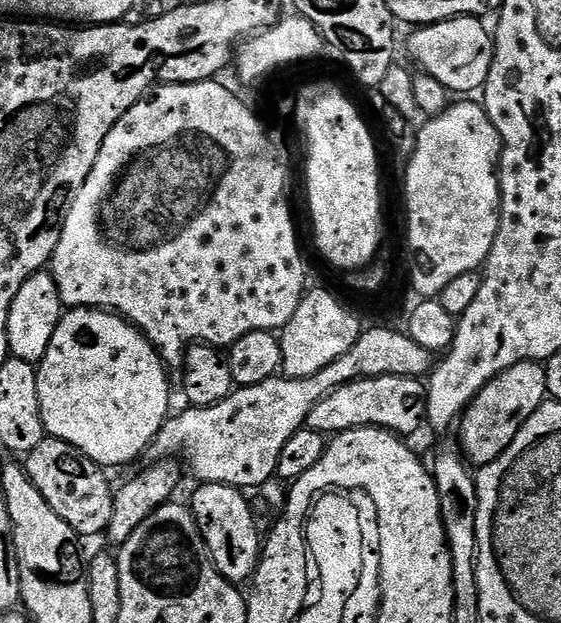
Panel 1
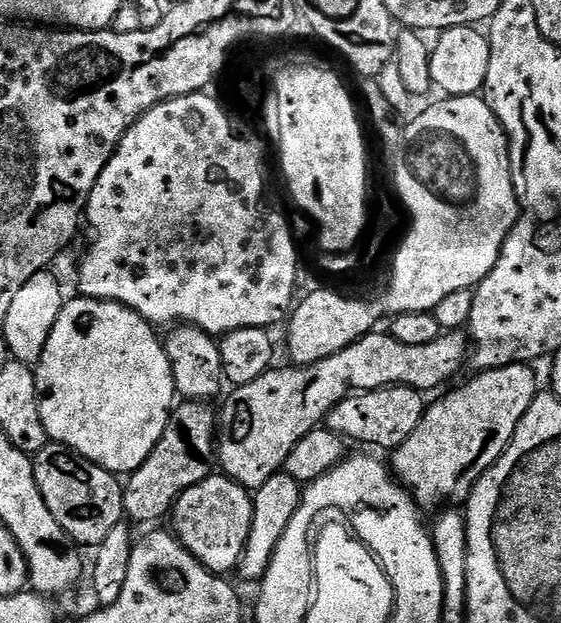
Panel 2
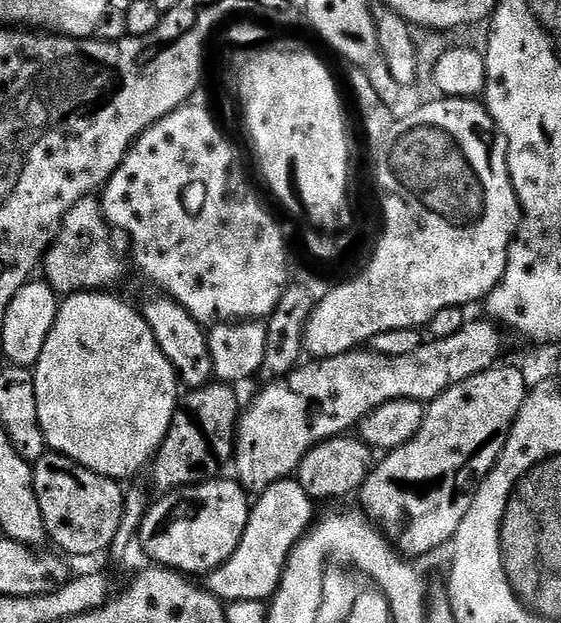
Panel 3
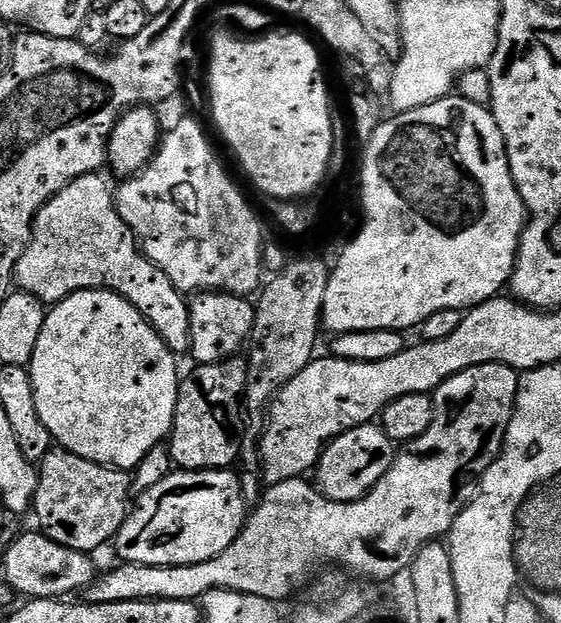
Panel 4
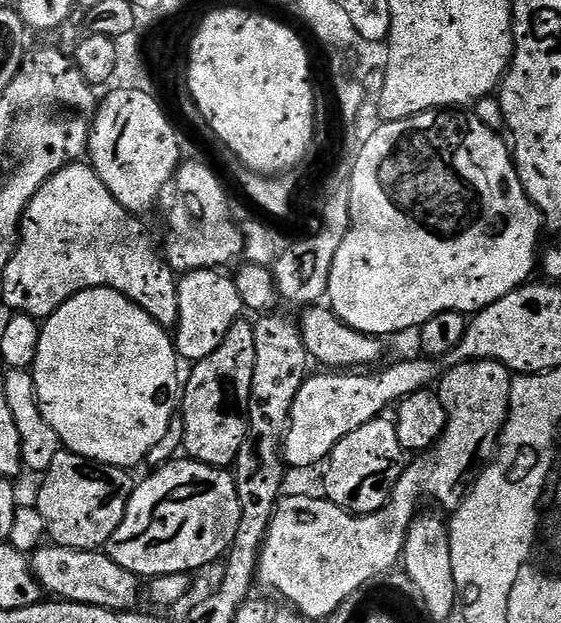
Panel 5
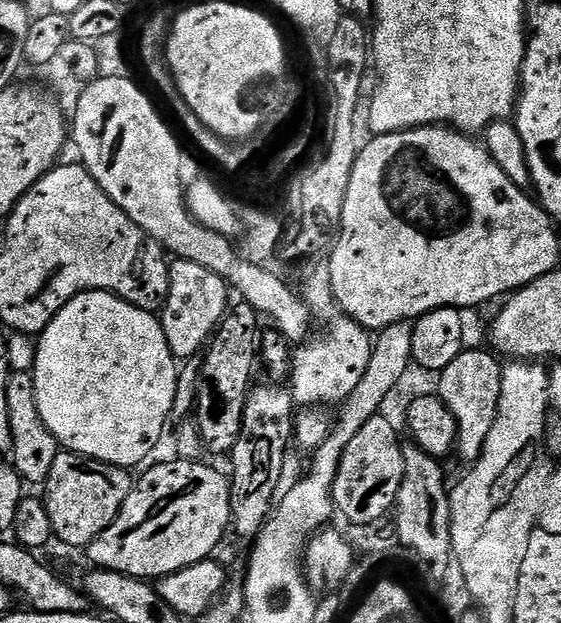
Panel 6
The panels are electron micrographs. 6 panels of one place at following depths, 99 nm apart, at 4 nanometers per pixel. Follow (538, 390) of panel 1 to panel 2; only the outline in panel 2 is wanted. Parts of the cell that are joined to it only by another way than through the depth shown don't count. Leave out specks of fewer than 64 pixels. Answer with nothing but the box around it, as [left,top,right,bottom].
[390,364,538,510]

